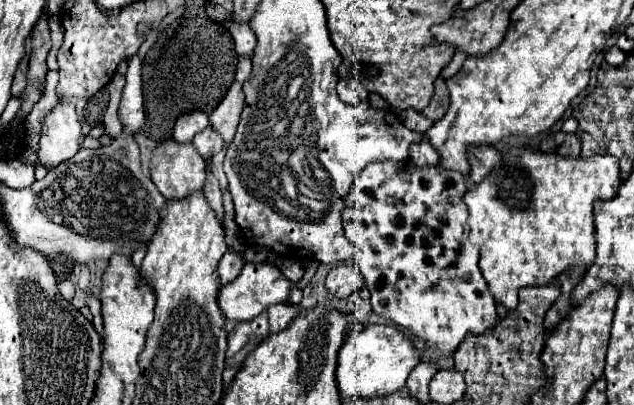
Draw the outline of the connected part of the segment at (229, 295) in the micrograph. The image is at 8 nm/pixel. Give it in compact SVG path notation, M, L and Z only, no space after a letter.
M245 263L241 275L235 281L231 281L229 285L219 289L219 307L227 319L247 321L247 319L257 317L269 305L285 303L289 299L289 293L293 287L295 285L289 283L287 279L283 279L283 275L277 267L267 265L267 263Z

